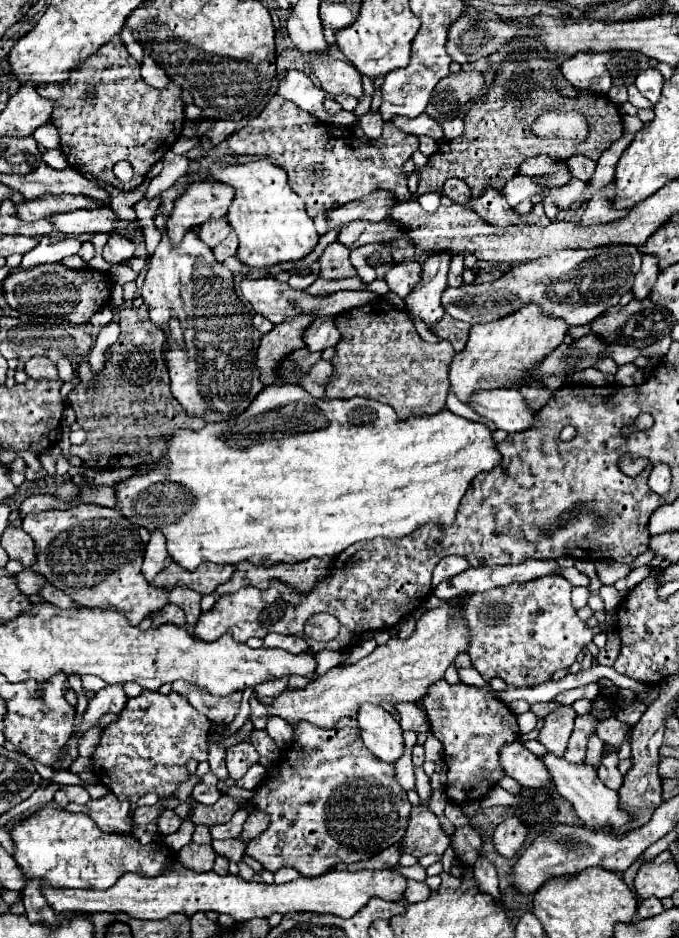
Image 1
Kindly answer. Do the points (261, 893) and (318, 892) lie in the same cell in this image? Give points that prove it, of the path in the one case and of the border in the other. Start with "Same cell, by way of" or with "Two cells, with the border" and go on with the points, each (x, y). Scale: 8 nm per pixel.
Same cell, by way of (290, 896)

